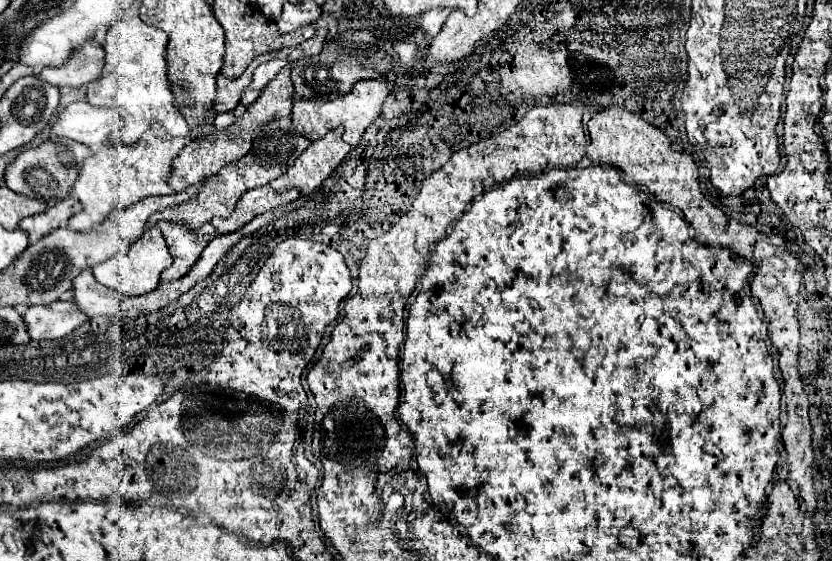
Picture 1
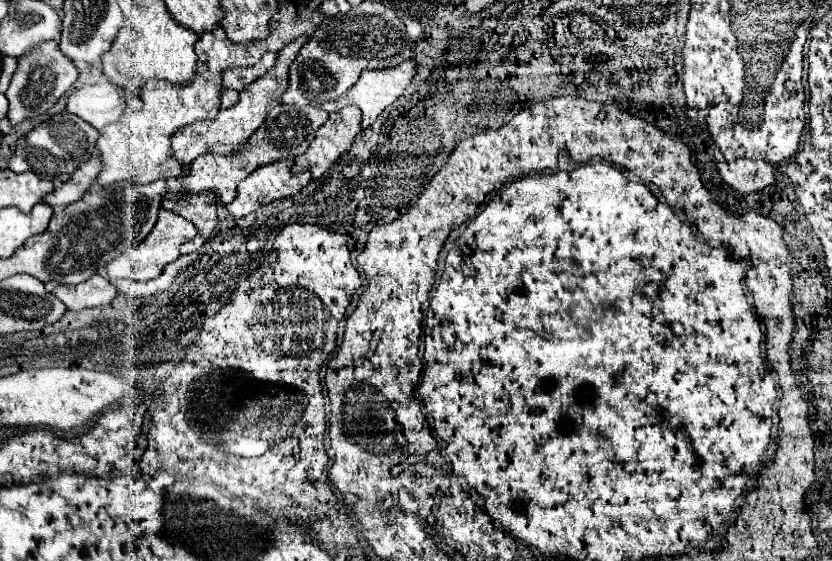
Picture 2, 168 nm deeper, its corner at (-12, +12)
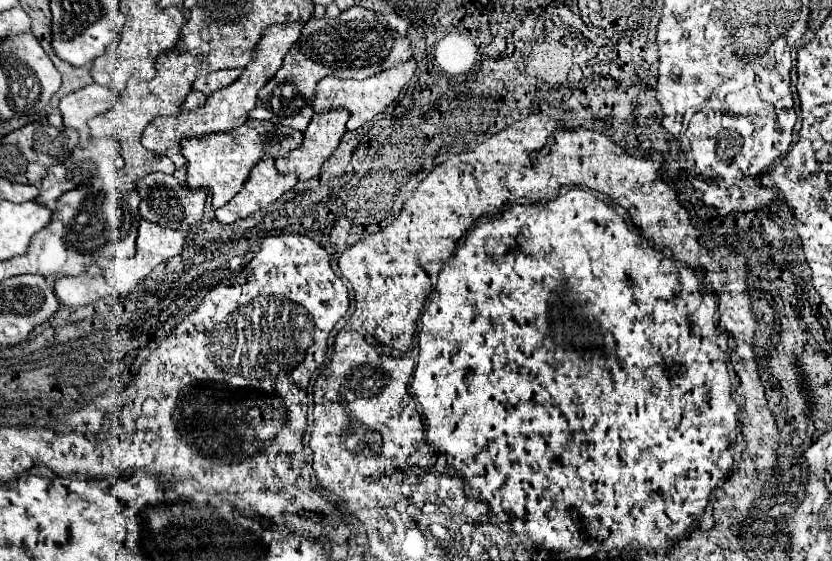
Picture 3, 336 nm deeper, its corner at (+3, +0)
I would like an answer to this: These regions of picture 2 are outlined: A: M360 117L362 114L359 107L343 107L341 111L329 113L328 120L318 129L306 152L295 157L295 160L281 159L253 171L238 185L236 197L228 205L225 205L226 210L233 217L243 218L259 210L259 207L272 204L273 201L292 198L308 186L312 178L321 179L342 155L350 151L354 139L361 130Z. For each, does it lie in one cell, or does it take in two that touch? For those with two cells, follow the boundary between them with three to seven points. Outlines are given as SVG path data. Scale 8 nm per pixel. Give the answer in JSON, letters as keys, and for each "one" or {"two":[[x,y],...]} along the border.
{"A":{"two":[[294,160],[290,168],[292,173],[301,173],[306,170],[312,177]]}}

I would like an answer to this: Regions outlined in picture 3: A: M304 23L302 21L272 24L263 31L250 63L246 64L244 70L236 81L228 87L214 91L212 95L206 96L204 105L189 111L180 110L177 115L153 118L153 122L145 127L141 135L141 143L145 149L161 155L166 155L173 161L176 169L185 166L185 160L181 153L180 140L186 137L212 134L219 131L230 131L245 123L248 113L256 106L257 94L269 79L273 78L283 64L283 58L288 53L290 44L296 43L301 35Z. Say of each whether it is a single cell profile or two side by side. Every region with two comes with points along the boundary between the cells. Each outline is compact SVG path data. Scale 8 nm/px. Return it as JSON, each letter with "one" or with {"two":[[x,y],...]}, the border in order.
{"A":"one"}

